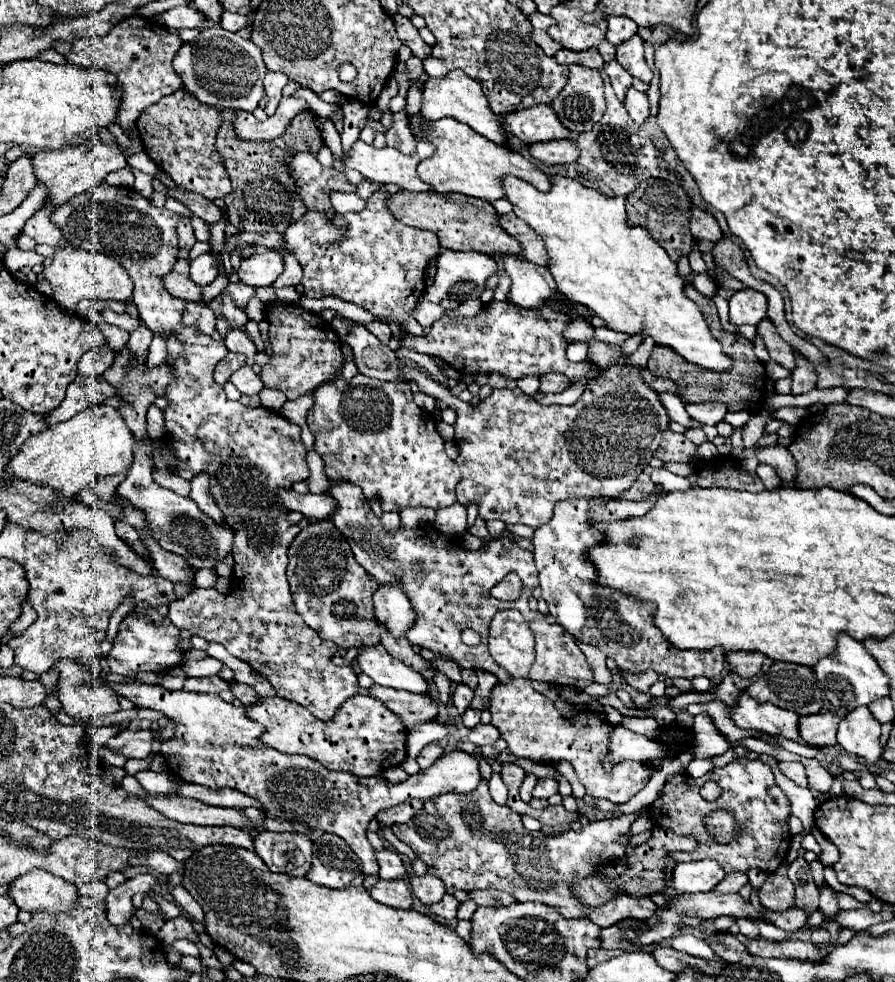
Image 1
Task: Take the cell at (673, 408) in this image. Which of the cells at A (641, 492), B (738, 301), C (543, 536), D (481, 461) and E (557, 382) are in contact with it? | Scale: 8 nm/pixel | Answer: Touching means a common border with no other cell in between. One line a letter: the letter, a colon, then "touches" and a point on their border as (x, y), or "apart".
A: apart
B: apart
C: apart
D: touches (664, 407)
E: apart

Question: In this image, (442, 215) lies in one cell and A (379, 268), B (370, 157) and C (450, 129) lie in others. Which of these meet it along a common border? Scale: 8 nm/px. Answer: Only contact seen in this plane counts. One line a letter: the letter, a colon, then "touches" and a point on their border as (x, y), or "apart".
A: touches (411, 225)
B: touches (415, 191)
C: touches (462, 194)

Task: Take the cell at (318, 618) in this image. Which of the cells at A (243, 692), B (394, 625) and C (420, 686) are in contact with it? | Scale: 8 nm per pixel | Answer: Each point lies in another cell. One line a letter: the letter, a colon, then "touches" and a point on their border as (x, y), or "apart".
A: apart
B: touches (373, 605)
C: touches (370, 645)

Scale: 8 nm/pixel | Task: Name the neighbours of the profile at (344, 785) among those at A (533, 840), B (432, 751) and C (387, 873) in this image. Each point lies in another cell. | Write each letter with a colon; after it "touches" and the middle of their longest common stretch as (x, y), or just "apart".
A: touches (454, 792)
B: touches (433, 763)
C: touches (377, 862)

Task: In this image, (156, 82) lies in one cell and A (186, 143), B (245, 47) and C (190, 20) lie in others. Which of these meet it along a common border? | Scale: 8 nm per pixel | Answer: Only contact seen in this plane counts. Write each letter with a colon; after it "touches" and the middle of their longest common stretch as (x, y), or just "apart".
A: touches (155, 103)
B: touches (174, 68)
C: touches (164, 26)

